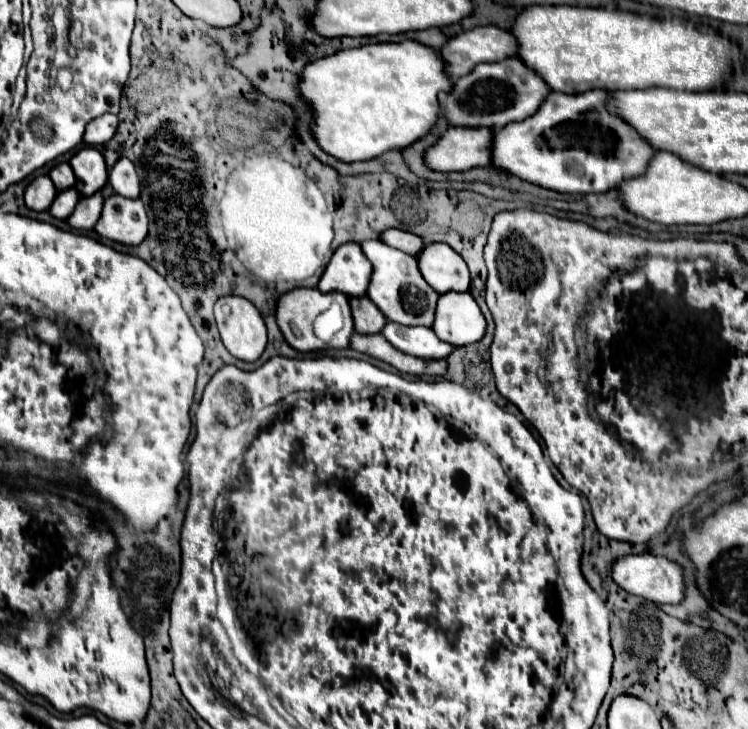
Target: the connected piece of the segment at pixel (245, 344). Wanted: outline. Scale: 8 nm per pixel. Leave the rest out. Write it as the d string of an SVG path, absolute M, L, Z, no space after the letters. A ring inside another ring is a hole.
M221 297L215 303L215 321L217 321L217 329L221 333L221 341L233 357L247 361L247 363L257 361L261 357L261 353L265 351L265 345L267 345L267 329L261 319L261 313L257 311L257 307L251 301L247 301L243 297Z

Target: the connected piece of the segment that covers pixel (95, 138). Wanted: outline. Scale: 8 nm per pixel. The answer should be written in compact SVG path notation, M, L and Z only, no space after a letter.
M101 115L93 121L89 121L89 125L85 127L83 133L83 143L87 145L103 145L105 141L109 141L115 135L117 129L117 115Z

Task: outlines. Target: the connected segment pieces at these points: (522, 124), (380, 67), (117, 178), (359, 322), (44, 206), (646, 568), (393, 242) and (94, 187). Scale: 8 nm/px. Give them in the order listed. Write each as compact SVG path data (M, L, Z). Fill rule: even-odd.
M593 89L581 95L565 95L565 93L549 93L545 97L541 109L533 117L525 121L517 121L513 125L505 125L493 131L493 145L491 145L491 167L495 171L505 171L509 175L519 177L521 181L553 189L559 193L603 193L621 185L625 177L641 175L647 169L649 159L655 151L637 135L637 131L625 121L613 117L605 109L607 91Z
M407 39L403 43L373 43L357 49L343 49L335 55L321 57L311 65L305 65L297 89L301 99L313 111L311 133L317 145L331 157L353 163L375 159L391 149L405 149L427 135L441 115L437 95L441 91L451 91L451 87L453 83L443 73L443 61L439 53Z
M119 159L115 167L109 173L109 183L113 185L117 195L137 199L139 197L139 177L135 173L135 167L129 159Z
M369 297L349 299L349 305L353 309L355 333L379 333L381 329L375 329L375 327L383 327L387 323L387 319L373 305L373 301L369 301Z
M41 175L41 177L35 177L25 189L25 205L31 211L47 211L55 195L57 195L57 189L53 181L47 175Z
M649 553L619 557L611 565L611 577L621 589L625 589L637 597L643 597L647 601L653 601L657 605L679 603L683 599L683 591L685 591L683 569L665 557L657 557L657 555L649 555Z
M387 229L379 235L379 241L385 241L385 245L399 249L409 255L417 255L423 249L423 239L401 229Z
M85 147L81 149L71 161L69 161L71 169L75 171L75 189L81 197L89 197L97 191L103 189L103 185L107 183L107 165L103 155L93 149L93 147Z

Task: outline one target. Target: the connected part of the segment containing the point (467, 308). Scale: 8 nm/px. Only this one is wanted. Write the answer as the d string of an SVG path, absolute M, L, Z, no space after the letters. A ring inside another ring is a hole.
M445 293L439 297L437 301L437 313L435 313L435 323L431 327L437 337L453 347L461 347L461 345L471 345L477 343L483 335L485 335L485 317L479 309L479 305L475 303L471 293Z

